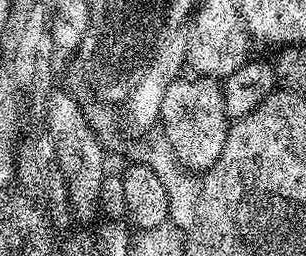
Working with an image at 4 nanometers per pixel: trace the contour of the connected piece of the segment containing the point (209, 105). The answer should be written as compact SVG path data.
M198 74L180 75L165 90L158 123L161 125L161 134L169 142L182 168L196 174L212 168L217 158L221 158L221 150L225 150L229 127L220 81Z

